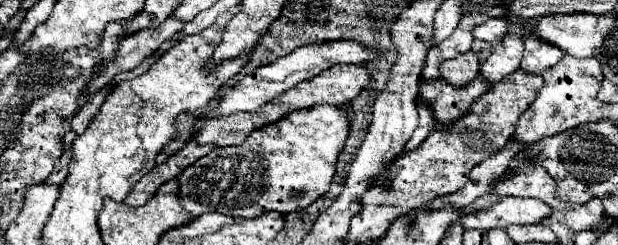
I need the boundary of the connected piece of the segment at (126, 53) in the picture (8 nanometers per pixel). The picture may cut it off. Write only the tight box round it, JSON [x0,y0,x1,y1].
[77,18,185,108]

